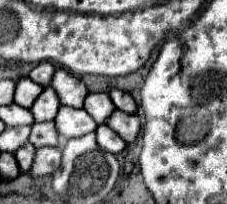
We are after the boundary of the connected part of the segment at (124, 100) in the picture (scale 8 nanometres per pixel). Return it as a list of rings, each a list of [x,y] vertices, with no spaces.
[[[110,90],[110,98],[114,102],[114,106],[122,112],[128,112],[128,114],[134,114],[136,112],[136,102],[134,98],[128,94],[128,92],[122,92],[122,90]]]

